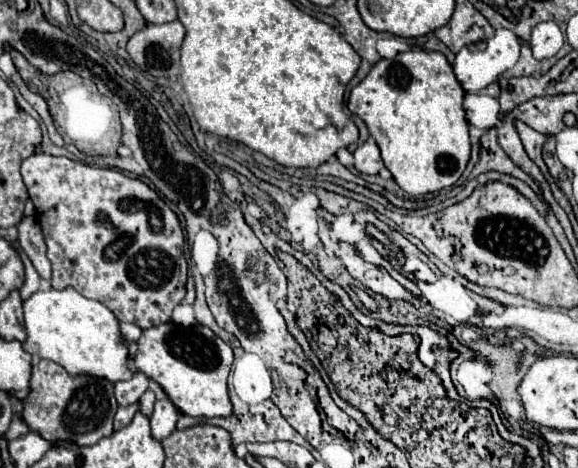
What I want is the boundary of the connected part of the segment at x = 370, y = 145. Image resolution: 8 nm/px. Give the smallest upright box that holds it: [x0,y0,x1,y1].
[354,139,384,175]

